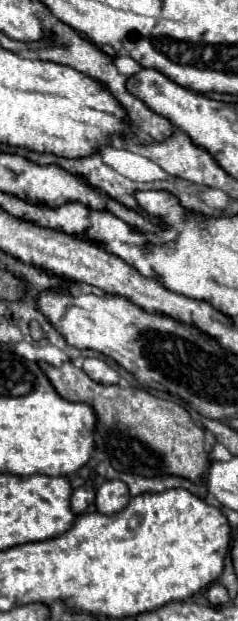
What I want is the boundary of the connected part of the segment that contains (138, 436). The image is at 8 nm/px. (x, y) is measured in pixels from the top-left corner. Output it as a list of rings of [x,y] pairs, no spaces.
[[[40,361],[40,367],[60,397],[88,403],[96,411],[96,445],[108,455],[116,471],[136,473],[142,477],[178,475],[190,481],[204,477],[210,465],[204,451],[204,429],[190,419],[184,407],[174,401],[158,399],[144,389],[122,389],[120,385],[96,383],[82,369],[74,367],[72,361],[64,361],[60,367]]]

